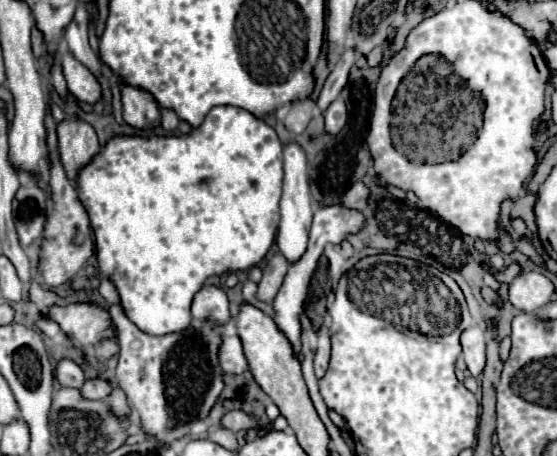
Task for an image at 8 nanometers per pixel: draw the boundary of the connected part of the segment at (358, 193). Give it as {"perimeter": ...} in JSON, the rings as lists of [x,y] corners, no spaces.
{"perimeter":[[[355,182],[343,196],[343,204],[347,208],[355,208],[355,210],[365,210],[367,208],[367,186],[363,186],[363,182]]]}

